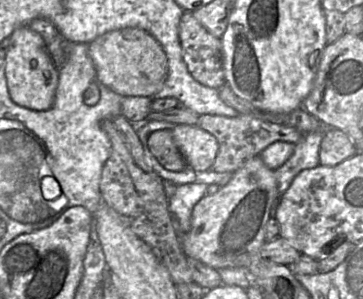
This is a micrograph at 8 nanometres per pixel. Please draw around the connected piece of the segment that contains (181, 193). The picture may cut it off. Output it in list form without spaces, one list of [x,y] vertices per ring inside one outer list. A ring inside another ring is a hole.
[[[207,184],[178,185],[172,197],[169,198],[169,211],[179,223],[180,232],[184,235],[191,229],[191,216],[194,206],[206,195]]]

